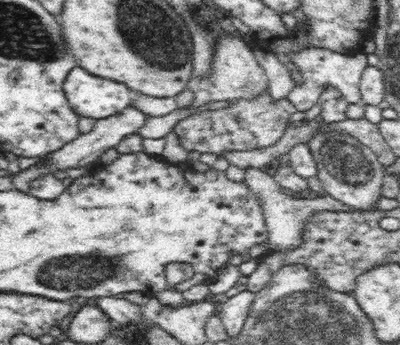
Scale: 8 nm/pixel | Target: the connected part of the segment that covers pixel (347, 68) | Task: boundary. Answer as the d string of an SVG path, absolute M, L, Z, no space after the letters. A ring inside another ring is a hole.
M308 47L300 50L300 54L293 55L293 64L301 71L304 83L296 86L288 95L288 101L294 104L297 111L308 111L319 101L325 86L332 86L338 90L348 104L359 104L362 98L360 93L360 79L364 68L368 65L366 54L355 52L353 55L344 55L326 48Z

